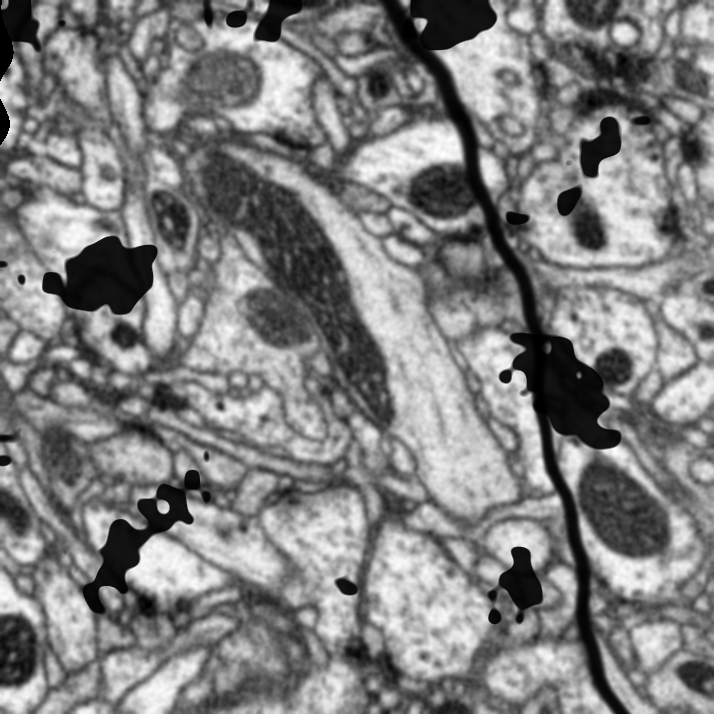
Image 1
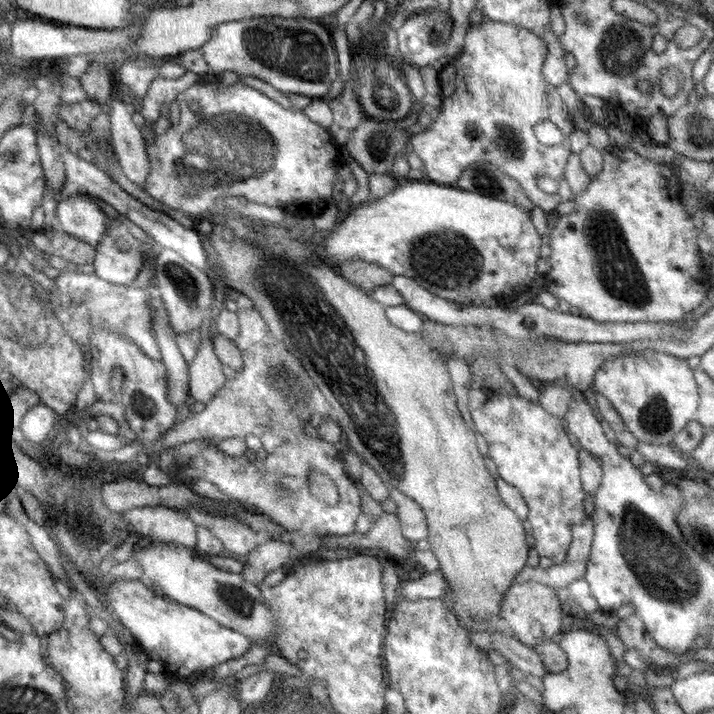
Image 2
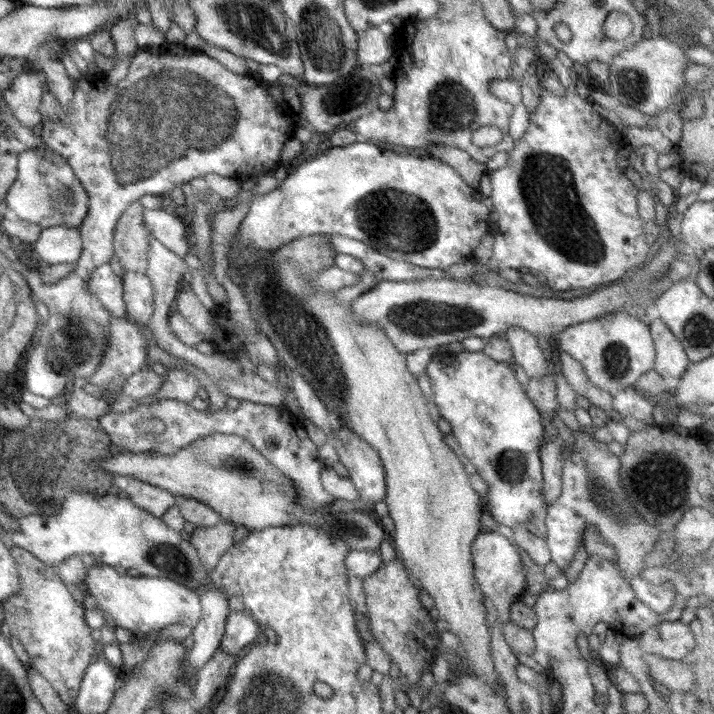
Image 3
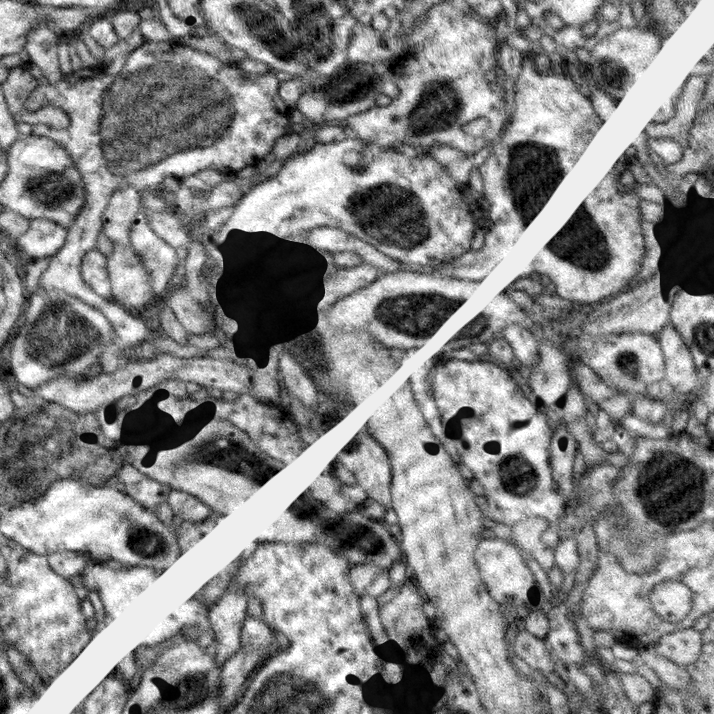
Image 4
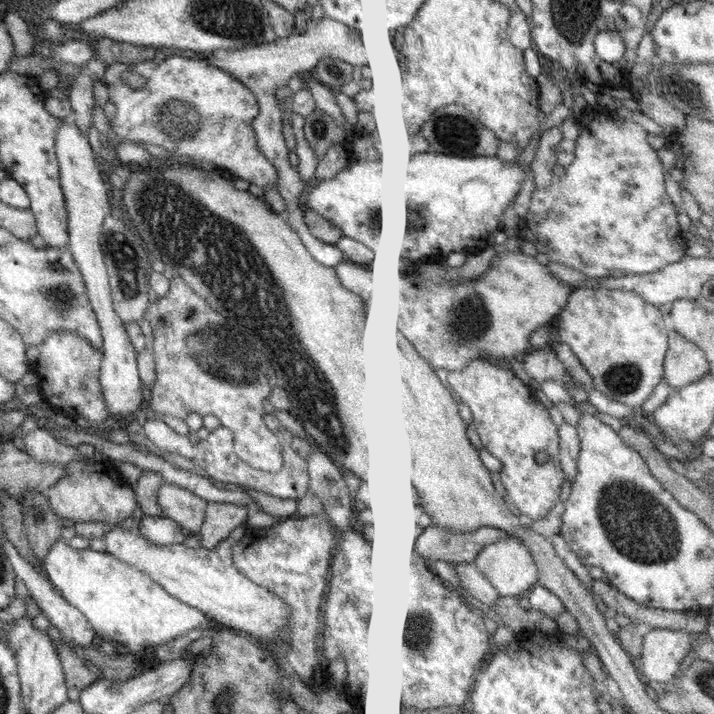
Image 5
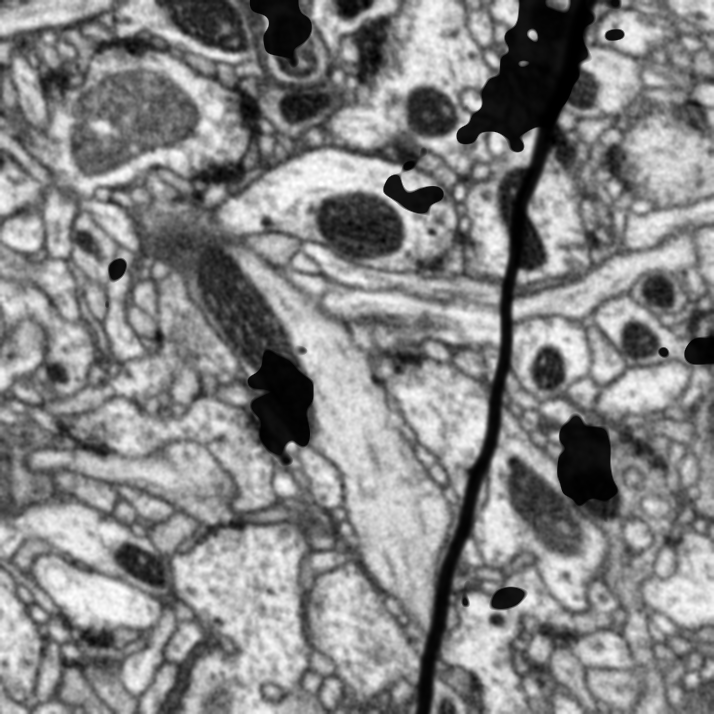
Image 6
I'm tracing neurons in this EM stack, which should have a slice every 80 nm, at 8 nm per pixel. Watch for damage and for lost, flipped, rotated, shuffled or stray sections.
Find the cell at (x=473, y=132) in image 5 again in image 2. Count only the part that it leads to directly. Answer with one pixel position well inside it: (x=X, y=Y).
(x=483, y=178)

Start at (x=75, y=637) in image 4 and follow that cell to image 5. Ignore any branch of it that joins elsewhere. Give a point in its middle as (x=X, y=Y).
(x=44, y=684)

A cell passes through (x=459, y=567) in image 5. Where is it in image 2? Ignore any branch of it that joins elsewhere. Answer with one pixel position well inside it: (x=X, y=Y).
(x=526, y=660)

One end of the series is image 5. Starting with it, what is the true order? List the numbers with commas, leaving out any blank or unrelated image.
5, 1, 2, 6, 3, 4

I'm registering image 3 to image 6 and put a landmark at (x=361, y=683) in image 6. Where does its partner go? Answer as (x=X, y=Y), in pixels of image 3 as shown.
(x=405, y=677)

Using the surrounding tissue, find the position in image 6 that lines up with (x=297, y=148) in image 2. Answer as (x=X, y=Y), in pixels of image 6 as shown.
(x=209, y=114)

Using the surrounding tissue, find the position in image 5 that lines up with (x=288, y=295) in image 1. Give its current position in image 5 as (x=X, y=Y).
(x=238, y=330)

